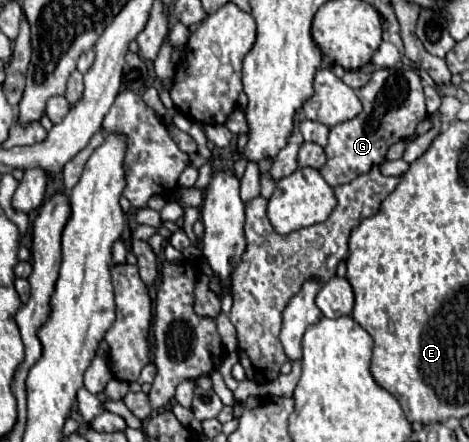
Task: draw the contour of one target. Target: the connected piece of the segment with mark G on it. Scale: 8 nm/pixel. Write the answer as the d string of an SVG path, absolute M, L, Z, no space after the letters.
M409 67L375 71L371 81L357 89L357 97L363 103L363 111L355 119L335 125L329 131L329 143L325 145L327 163L319 169L319 173L331 187L349 183L355 177L371 171L371 167L381 165L387 149L395 143L393 135L405 135L407 139L415 133L415 127L427 119L421 79Z

